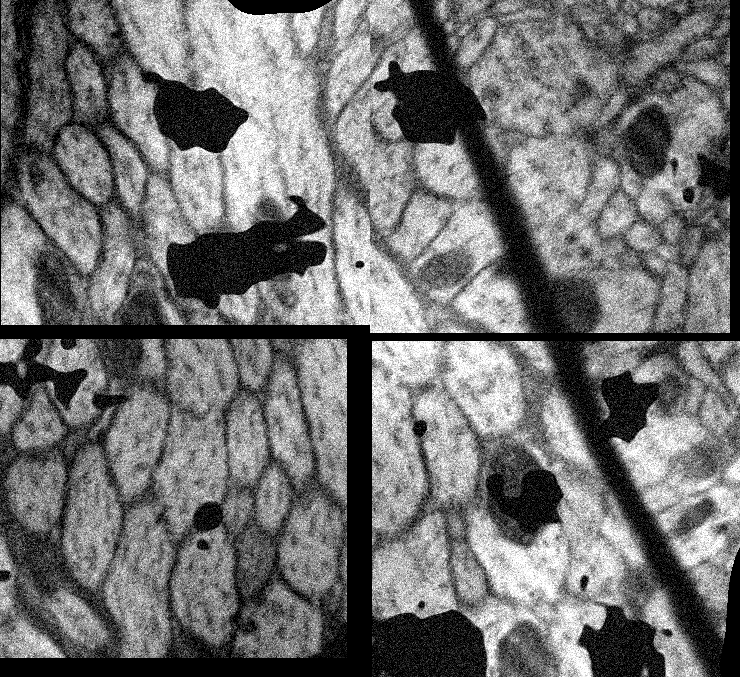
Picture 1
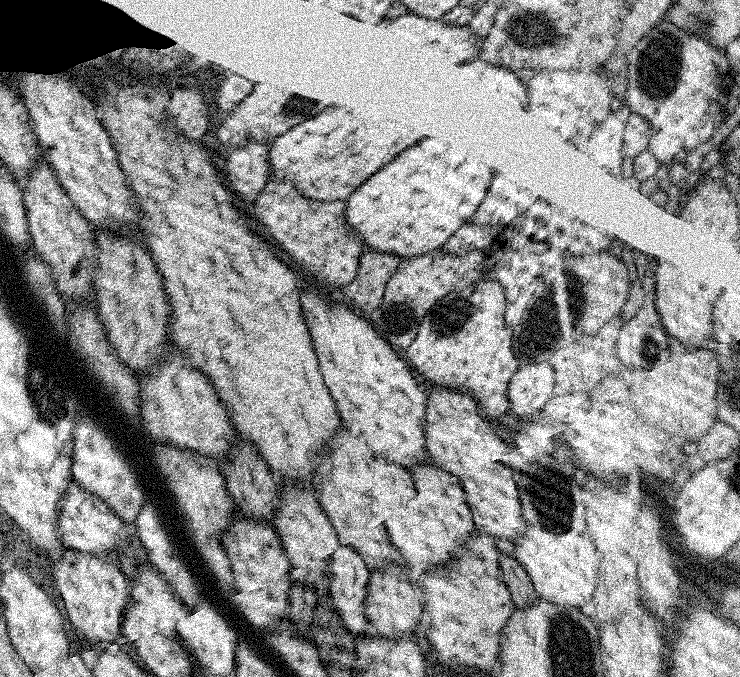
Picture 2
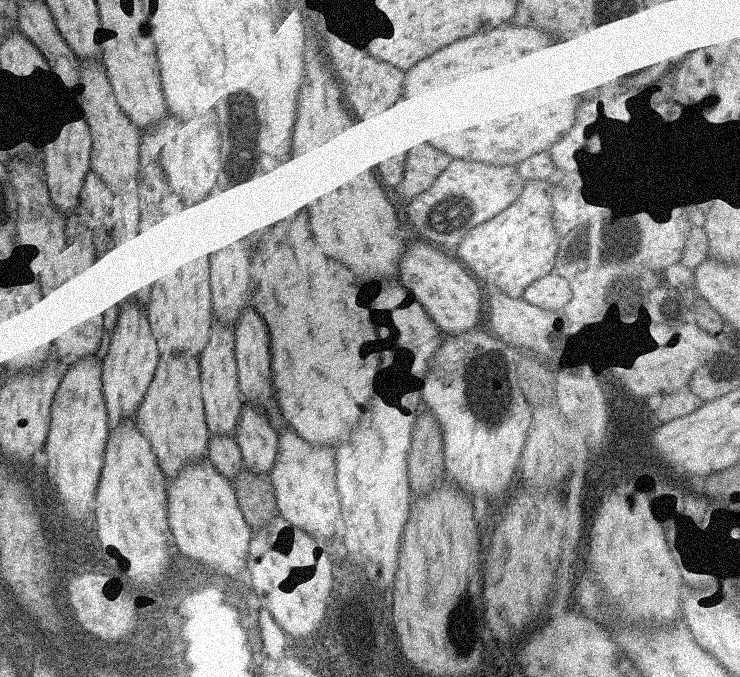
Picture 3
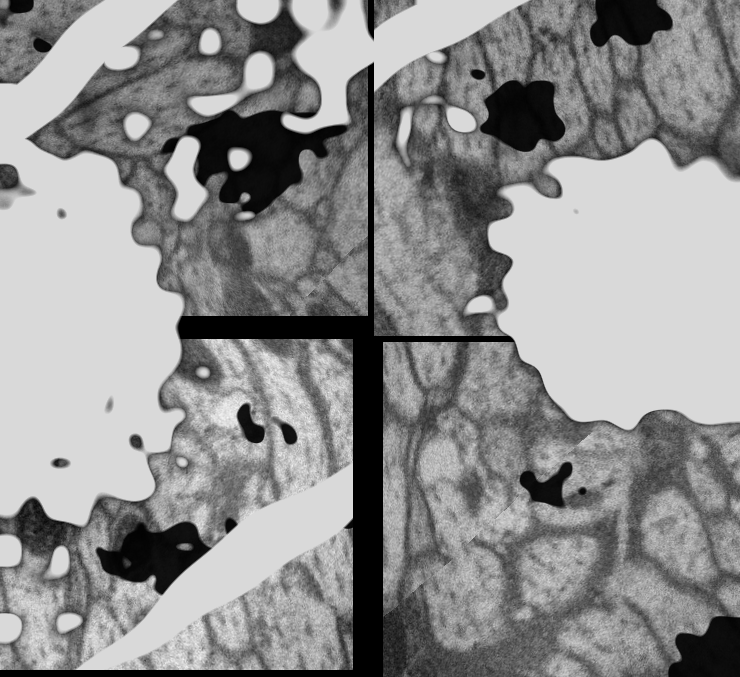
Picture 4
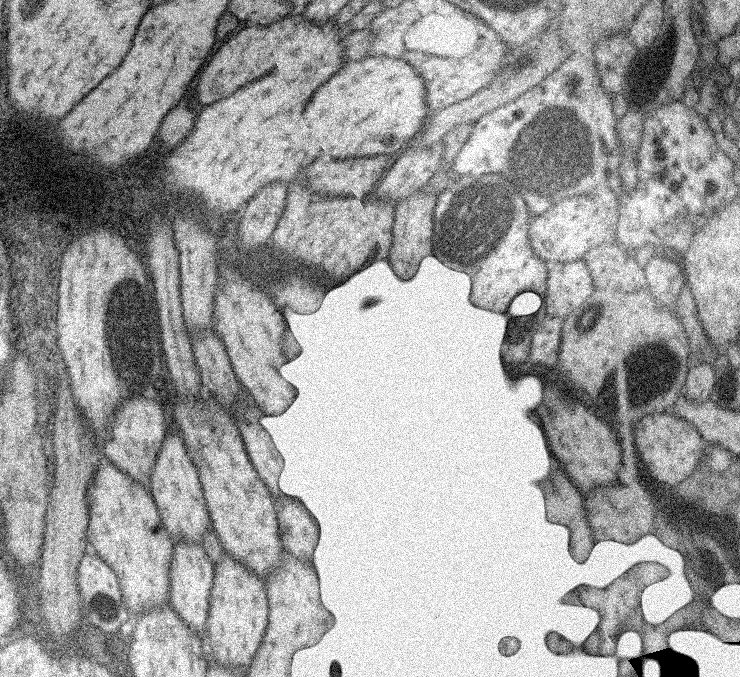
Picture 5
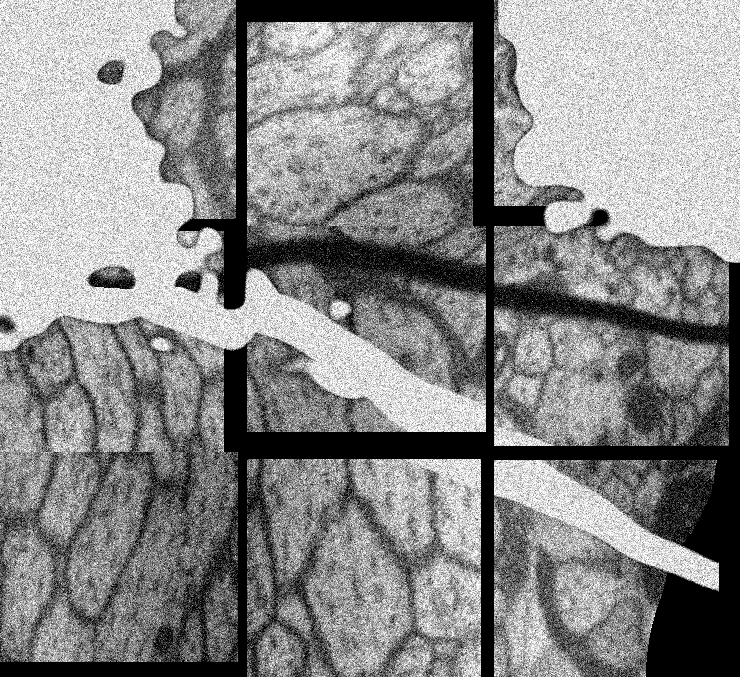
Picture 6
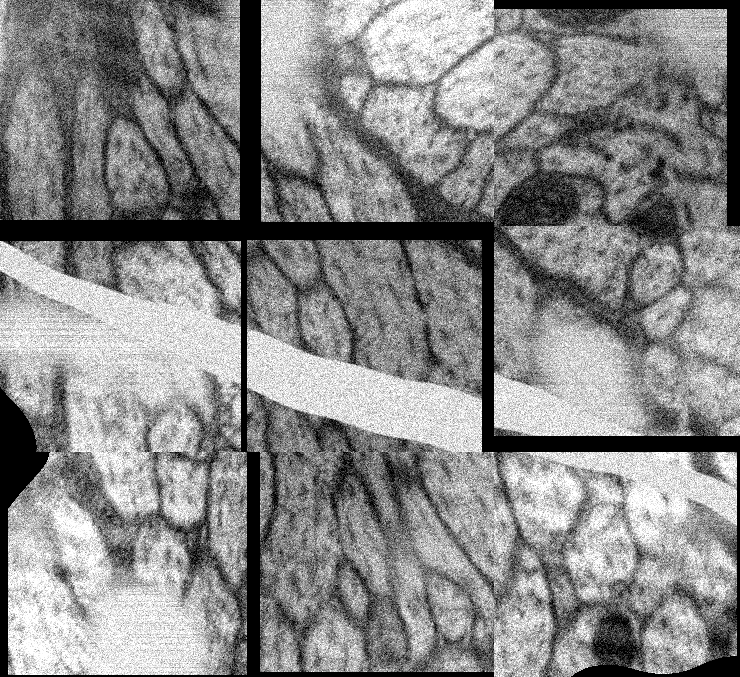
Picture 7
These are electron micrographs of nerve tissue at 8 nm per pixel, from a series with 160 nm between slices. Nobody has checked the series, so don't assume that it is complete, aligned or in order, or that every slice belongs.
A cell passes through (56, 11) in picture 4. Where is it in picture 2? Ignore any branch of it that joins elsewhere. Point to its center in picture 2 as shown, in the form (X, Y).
(327, 156)

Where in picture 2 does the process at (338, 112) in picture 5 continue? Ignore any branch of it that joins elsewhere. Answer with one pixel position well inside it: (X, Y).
(417, 205)

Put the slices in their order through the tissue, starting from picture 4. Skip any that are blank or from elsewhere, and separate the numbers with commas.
4, 3, 1, 2, 7, 6, 5

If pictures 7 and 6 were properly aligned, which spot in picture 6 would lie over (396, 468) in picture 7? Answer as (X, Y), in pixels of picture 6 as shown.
(269, 508)

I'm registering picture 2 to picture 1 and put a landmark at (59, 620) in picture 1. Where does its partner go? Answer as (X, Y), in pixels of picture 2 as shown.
(166, 674)

